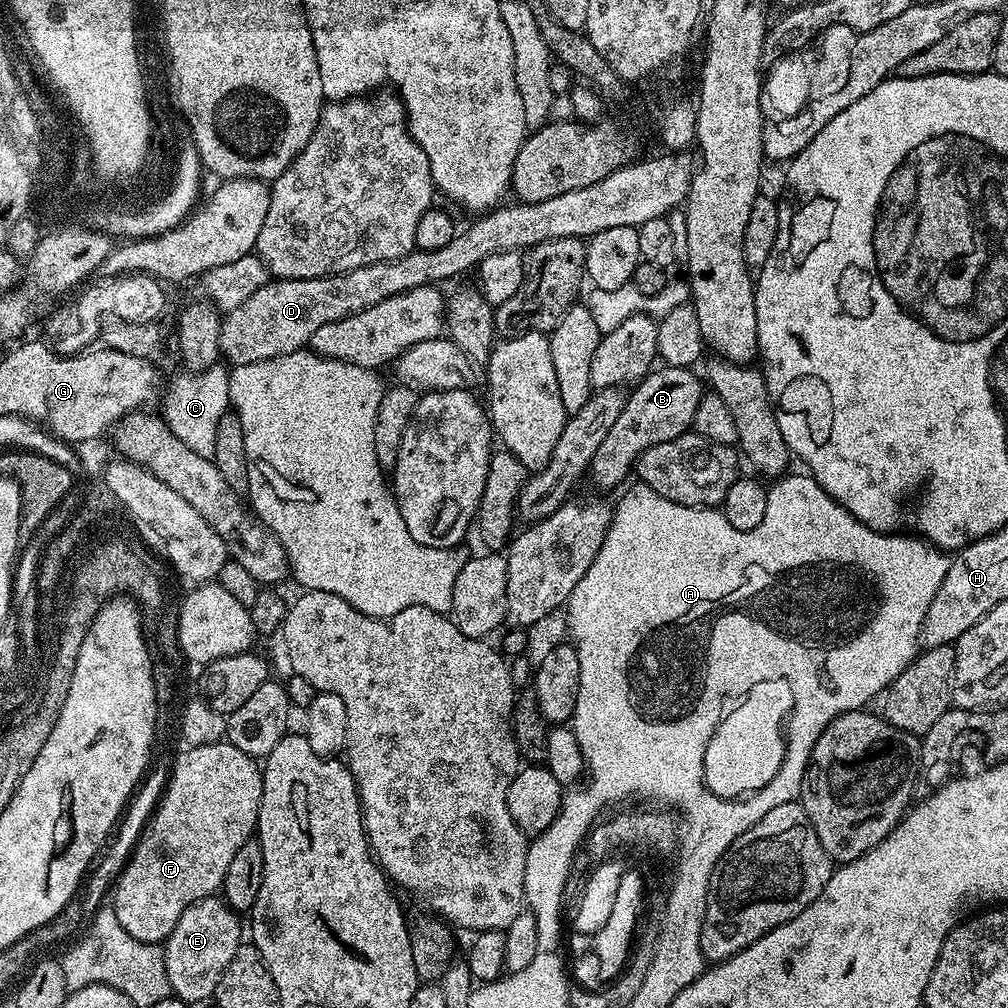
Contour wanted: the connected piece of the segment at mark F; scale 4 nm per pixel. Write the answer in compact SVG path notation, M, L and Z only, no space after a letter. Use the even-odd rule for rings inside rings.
M227 742L188 746L183 750L185 752L172 761L171 775L155 807L150 827L136 841L127 866L110 892L110 905L123 929L142 943L167 941L174 926L178 926L178 918L182 918L191 904L216 896L223 889L230 861L246 841L253 839L258 822L264 773L253 757L242 754L238 746Z

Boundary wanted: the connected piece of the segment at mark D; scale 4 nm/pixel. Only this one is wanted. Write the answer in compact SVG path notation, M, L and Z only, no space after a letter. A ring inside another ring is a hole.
M688 150L663 155L624 165L607 175L602 182L558 194L545 202L499 205L477 217L476 222L466 230L461 229L439 250L417 249L397 261L370 263L357 270L316 279L270 280L221 319L221 355L227 363L236 367L301 351L311 343L314 331L319 327L360 313L388 297L422 285L438 284L440 280L475 269L492 253L527 250L542 241L564 237L591 238L611 227L630 225L637 228L651 218L665 217L687 199L696 158Z

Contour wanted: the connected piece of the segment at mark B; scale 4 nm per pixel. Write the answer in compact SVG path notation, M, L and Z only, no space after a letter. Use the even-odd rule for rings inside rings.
M657 367L648 373L628 392L628 401L614 421L614 427L606 434L602 446L598 446L598 454L594 454L590 469L590 480L600 488L616 488L628 472L633 471L640 453L660 442L670 442L687 433L694 422L694 410L698 410L698 402L702 395L700 380L692 368Z

